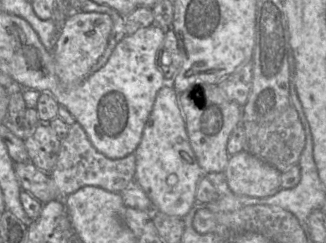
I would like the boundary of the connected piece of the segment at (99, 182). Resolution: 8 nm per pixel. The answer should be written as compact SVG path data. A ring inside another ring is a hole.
M75 122L70 125L68 135L61 140L58 159L54 169L48 173L54 181L59 196L65 198L85 186L94 186L113 193L120 193L134 182L136 158L130 154L121 159L110 159L100 153L91 143L83 127Z

